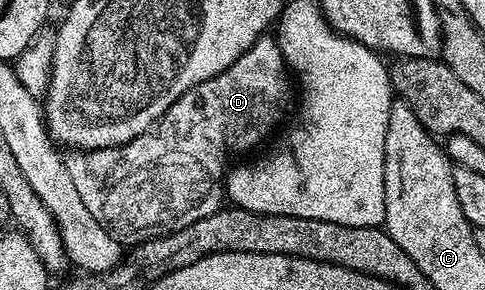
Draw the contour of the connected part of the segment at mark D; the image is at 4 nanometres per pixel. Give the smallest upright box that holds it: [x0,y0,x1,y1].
[65,33,291,239]

